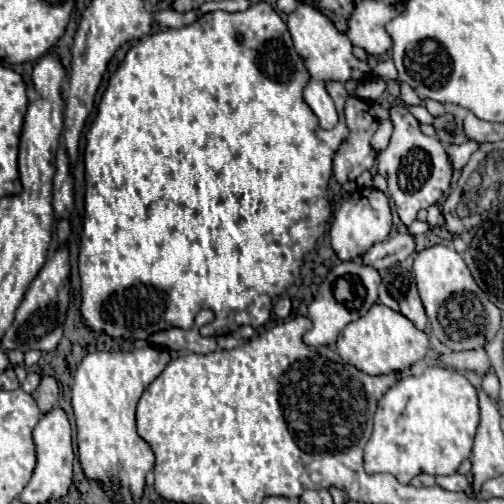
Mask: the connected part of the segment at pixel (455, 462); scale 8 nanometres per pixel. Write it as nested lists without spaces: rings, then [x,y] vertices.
[[[428,366],[420,376],[400,378],[380,400],[374,414],[374,432],[364,448],[368,474],[388,472],[400,484],[410,484],[420,472],[454,474],[472,452],[480,422],[476,388],[456,370]]]

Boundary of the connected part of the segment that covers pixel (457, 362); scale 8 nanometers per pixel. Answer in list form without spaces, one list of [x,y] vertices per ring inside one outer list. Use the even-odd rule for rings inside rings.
[[[476,348],[476,350],[466,350],[466,352],[450,352],[446,350],[446,354],[438,356],[438,362],[442,362],[444,366],[456,368],[460,372],[470,370],[478,376],[484,376],[486,372],[492,370],[488,354],[484,352],[484,348]]]

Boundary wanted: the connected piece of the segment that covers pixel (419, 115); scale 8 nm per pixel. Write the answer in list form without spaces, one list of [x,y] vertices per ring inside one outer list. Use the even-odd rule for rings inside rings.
[[[408,106],[406,108],[418,122],[424,122],[424,124],[430,124],[430,122],[434,122],[434,116],[424,108],[424,106]]]

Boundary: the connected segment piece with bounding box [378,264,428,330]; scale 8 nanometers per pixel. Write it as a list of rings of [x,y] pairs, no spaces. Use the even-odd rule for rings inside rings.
[[[400,264],[388,268],[382,276],[378,296],[380,296],[382,304],[404,314],[408,320],[414,322],[416,328],[424,330],[428,318],[426,318],[422,300],[420,300],[418,290],[416,290],[414,274],[410,270],[402,268]]]

